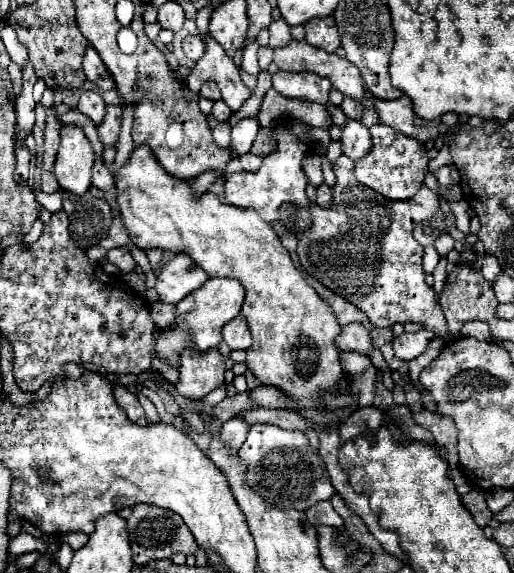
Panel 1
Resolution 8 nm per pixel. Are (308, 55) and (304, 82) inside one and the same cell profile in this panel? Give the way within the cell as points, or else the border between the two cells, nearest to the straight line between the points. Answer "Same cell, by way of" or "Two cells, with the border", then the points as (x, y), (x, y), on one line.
Two cells, with the border (280, 70), (290, 71), (293, 73), (313, 72), (318, 76), (322, 76), (322, 78), (327, 78), (332, 83), (333, 87)

